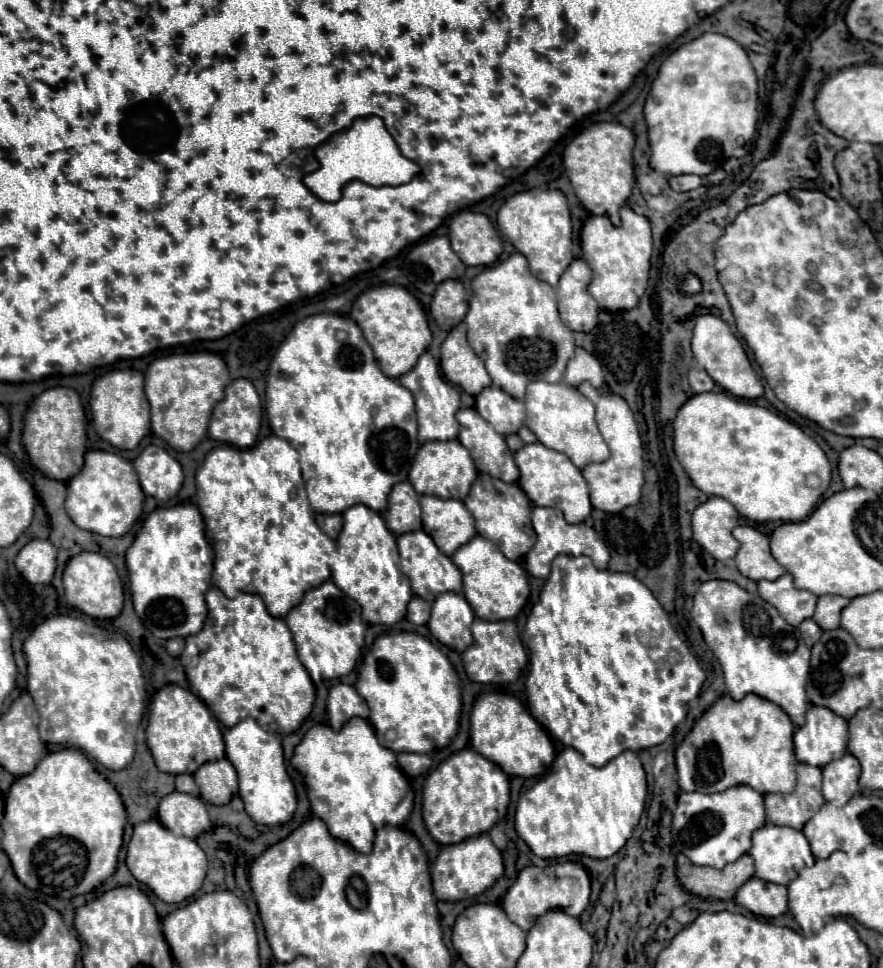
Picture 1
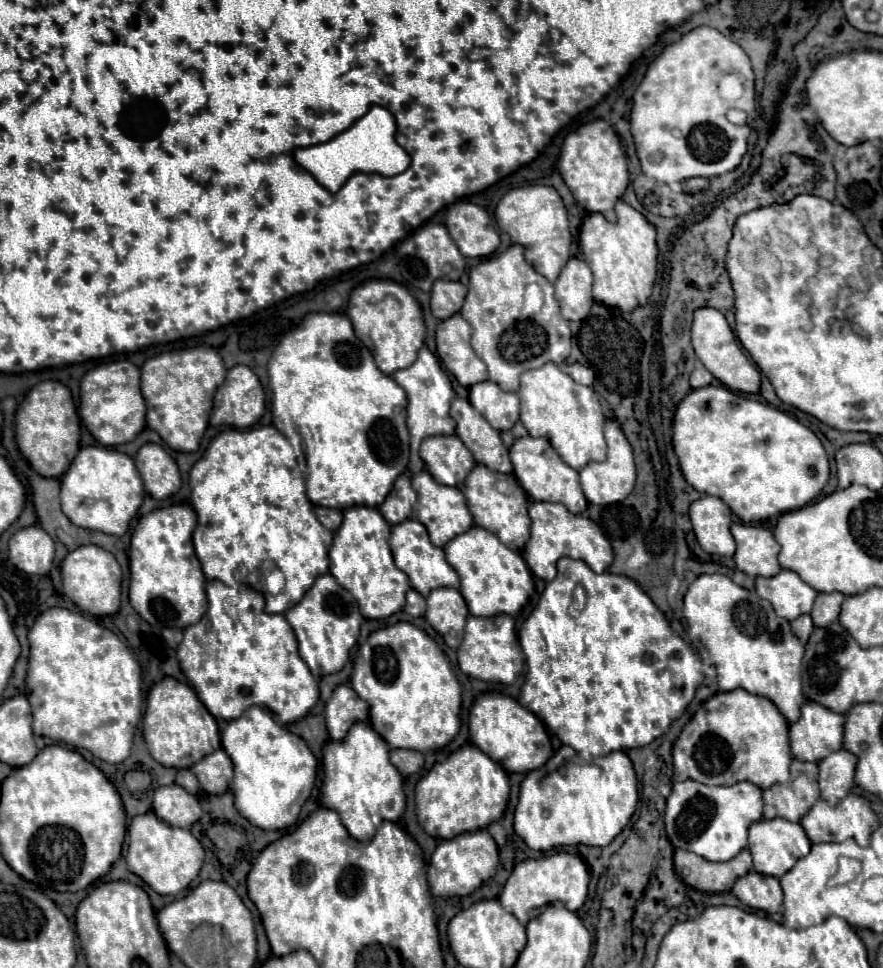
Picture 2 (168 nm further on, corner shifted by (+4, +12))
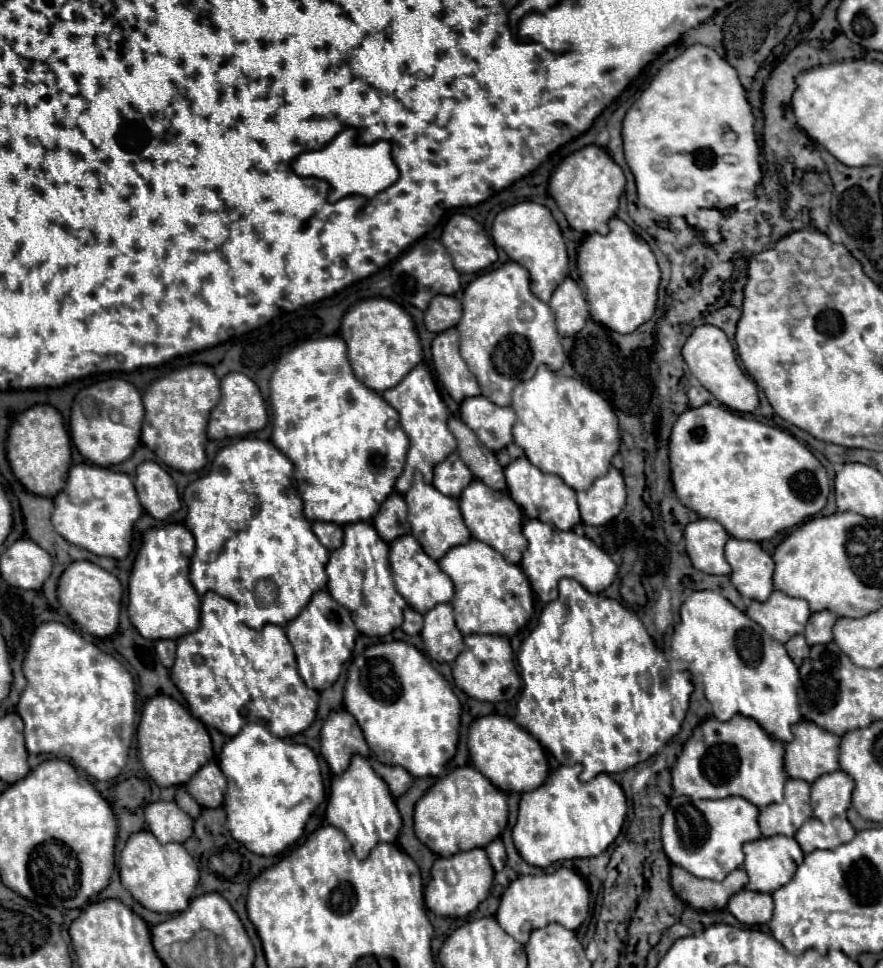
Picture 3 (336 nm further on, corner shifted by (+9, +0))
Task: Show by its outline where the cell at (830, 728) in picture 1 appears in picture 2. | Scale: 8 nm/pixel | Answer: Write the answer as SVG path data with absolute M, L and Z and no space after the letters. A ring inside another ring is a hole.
M807 701L801 709L801 719L789 725L793 757L819 763L823 757L839 751L843 747L843 723L843 715Z

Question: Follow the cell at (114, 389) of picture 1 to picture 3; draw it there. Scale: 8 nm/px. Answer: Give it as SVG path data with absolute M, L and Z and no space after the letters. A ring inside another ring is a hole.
M118 377L104 379L92 387L82 389L72 403L70 437L73 445L90 463L108 467L126 461L140 443L140 427L144 419L144 405L140 391Z

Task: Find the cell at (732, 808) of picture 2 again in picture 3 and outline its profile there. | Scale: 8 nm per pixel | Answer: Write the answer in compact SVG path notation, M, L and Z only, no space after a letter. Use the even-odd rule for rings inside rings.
M670 797L668 811L662 817L664 853L674 865L700 879L722 881L730 871L742 865L742 845L758 837L758 807L744 797L726 797L716 801Z

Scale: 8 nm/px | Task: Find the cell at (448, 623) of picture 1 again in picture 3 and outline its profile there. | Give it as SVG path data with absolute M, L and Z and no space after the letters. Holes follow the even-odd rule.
M440 603L424 615L424 629L420 635L424 652L435 662L452 663L462 651L462 633L454 623L454 611L448 603Z

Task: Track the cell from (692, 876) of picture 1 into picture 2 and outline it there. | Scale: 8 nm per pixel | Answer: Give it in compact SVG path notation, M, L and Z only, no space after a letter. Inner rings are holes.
M675 849L675 871L701 893L727 893L739 877L751 871L751 853L743 849L727 863L711 863L691 851Z

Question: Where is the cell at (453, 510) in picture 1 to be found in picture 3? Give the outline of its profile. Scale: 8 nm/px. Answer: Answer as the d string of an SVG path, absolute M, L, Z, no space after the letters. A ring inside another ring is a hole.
M414 477L412 489L404 495L404 499L406 499L406 505L408 505L408 513L410 513L412 535L418 539L422 549L432 559L438 561L440 557L444 557L444 553L448 549L470 541L470 531L466 529L464 521L462 521L462 513L460 513L456 499L438 493L438 489L434 489L434 485L424 483L422 477Z

